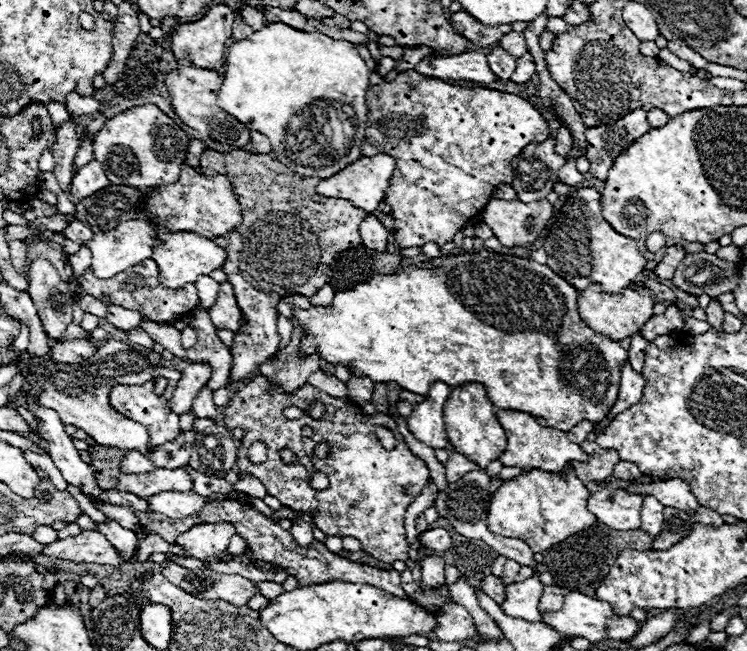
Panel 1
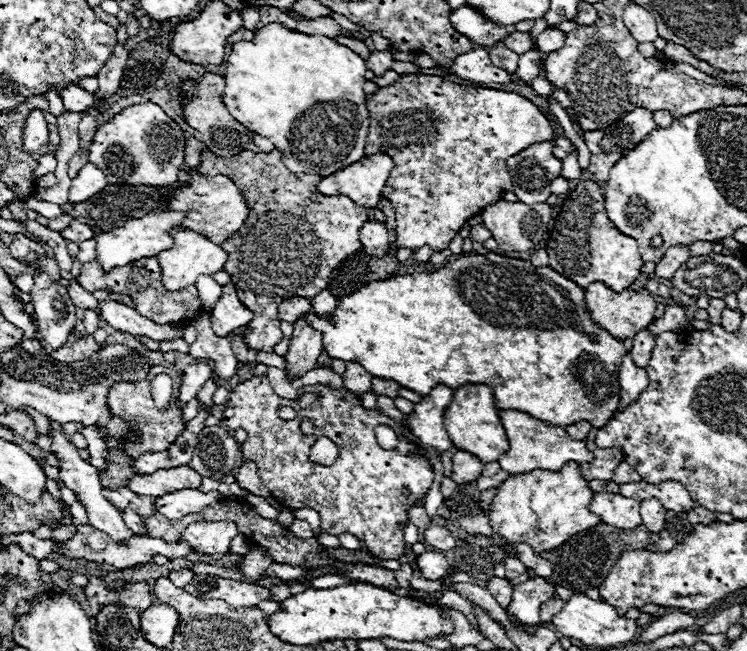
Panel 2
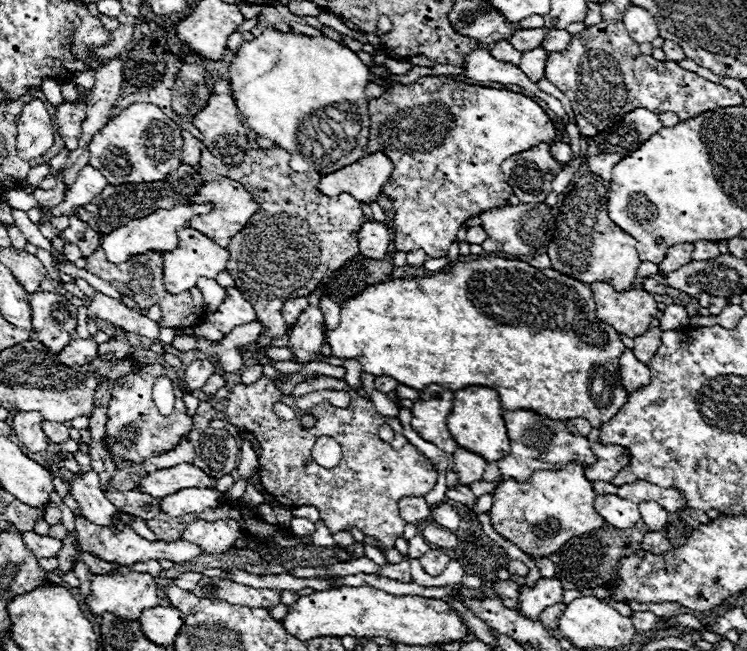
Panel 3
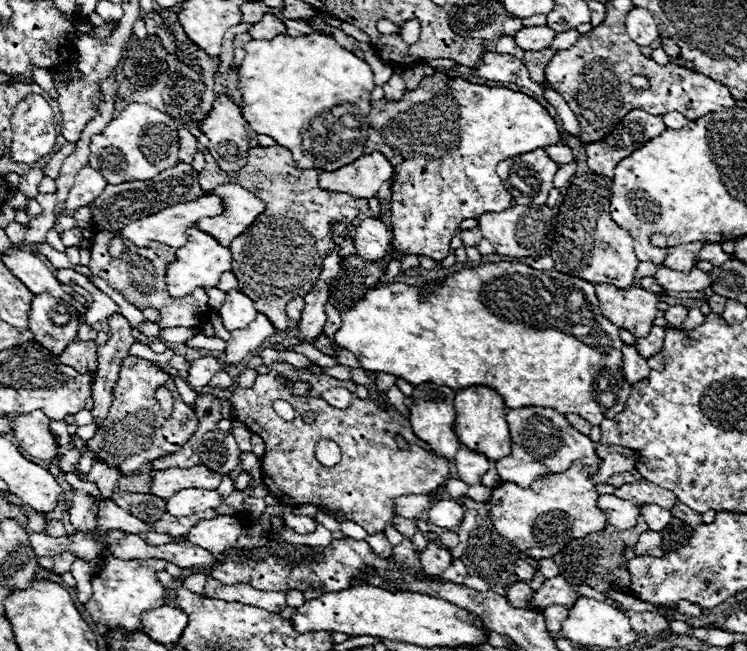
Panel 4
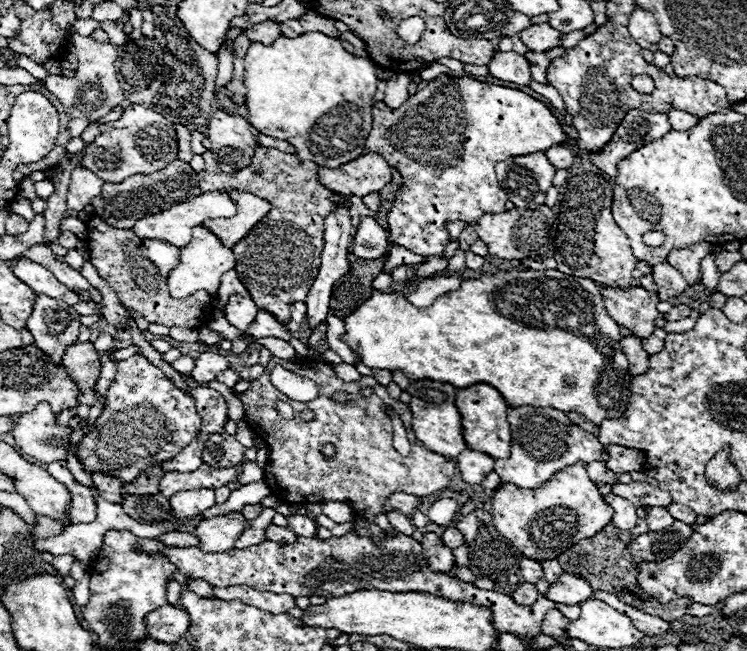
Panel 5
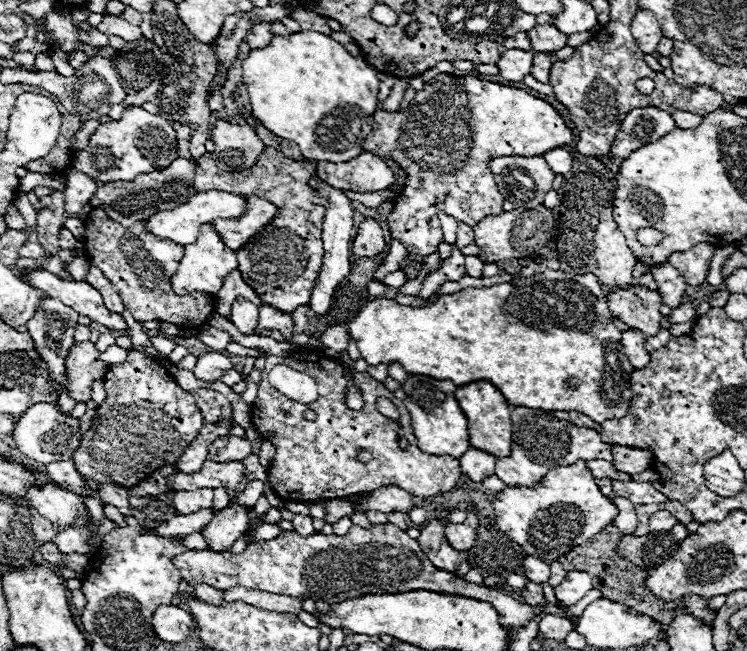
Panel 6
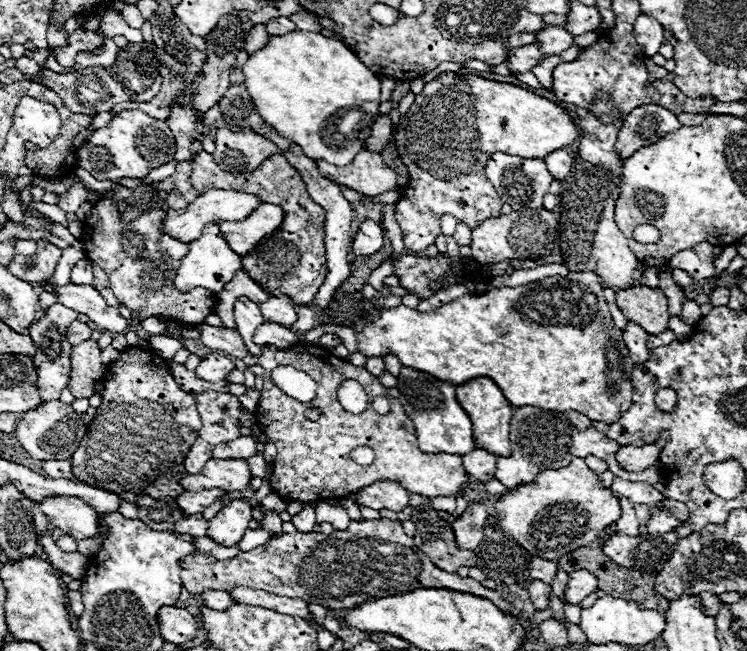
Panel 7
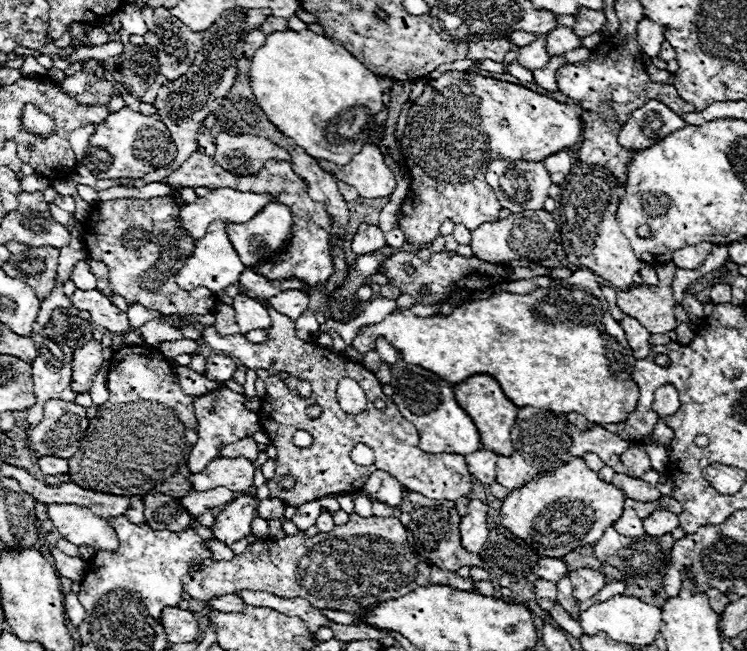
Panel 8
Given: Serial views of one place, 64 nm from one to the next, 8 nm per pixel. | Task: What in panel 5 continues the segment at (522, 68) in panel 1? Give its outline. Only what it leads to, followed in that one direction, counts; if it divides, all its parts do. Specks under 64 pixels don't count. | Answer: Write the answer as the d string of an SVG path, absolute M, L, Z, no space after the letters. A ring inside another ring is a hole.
M552 48L552 50L548 50L548 52L528 52L528 54L524 54L524 56L528 58L528 62L530 62L532 80L546 84L548 64L550 64L554 58L562 56L562 54L564 54L564 48Z

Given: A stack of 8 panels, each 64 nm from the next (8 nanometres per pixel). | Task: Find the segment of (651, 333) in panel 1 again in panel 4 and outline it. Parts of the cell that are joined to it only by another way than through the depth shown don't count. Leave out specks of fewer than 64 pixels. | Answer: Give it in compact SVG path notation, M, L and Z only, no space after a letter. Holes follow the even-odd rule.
M670 306L666 312L664 312L664 318L668 324L680 324L684 318L688 316L688 308L686 306Z

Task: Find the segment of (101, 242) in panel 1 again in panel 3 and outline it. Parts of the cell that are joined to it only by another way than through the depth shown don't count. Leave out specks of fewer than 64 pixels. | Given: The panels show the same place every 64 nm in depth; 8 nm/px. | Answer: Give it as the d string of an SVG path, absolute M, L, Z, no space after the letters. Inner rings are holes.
M180 204L180 206L174 206L172 210L156 210L156 214L150 214L148 218L132 220L126 226L122 226L120 230L110 232L102 240L102 248L106 252L106 258L114 264L120 264L132 254L142 254L148 250L174 250L178 246L176 232L186 228L190 218L200 216L200 214L208 214L208 212L212 212L212 208L214 208L212 204Z

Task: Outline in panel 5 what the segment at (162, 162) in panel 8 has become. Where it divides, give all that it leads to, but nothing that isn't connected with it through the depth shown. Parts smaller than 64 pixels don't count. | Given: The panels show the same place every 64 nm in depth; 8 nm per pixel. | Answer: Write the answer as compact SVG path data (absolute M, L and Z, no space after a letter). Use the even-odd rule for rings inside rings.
M130 104L122 112L120 120L100 126L100 134L86 148L80 166L92 170L94 174L100 174L104 182L122 182L124 178L134 174L152 174L156 170L162 170L176 158L178 142L174 124L140 104Z

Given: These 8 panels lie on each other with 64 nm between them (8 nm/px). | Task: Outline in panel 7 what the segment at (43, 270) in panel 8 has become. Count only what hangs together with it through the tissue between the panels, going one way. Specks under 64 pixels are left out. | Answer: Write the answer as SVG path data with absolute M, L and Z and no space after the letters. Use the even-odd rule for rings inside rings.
M38 242L38 250L30 256L16 254L8 264L8 270L32 286L44 286L44 282L54 274L62 250L48 242Z

